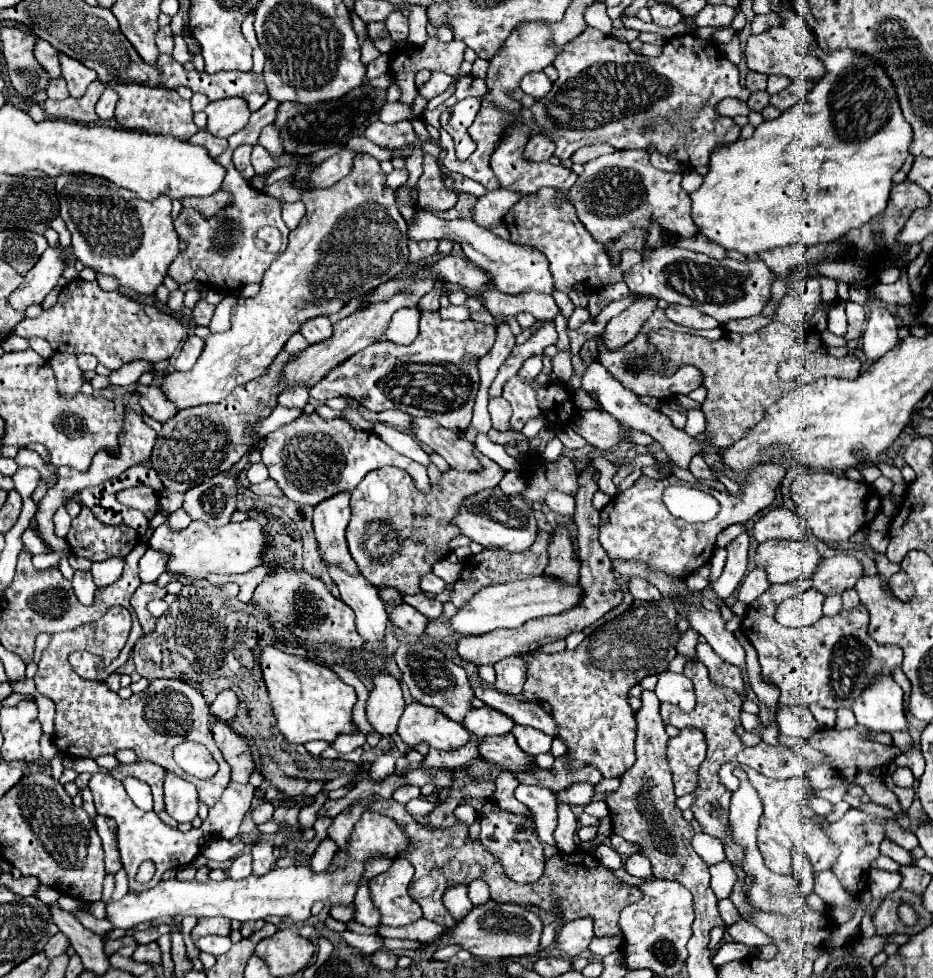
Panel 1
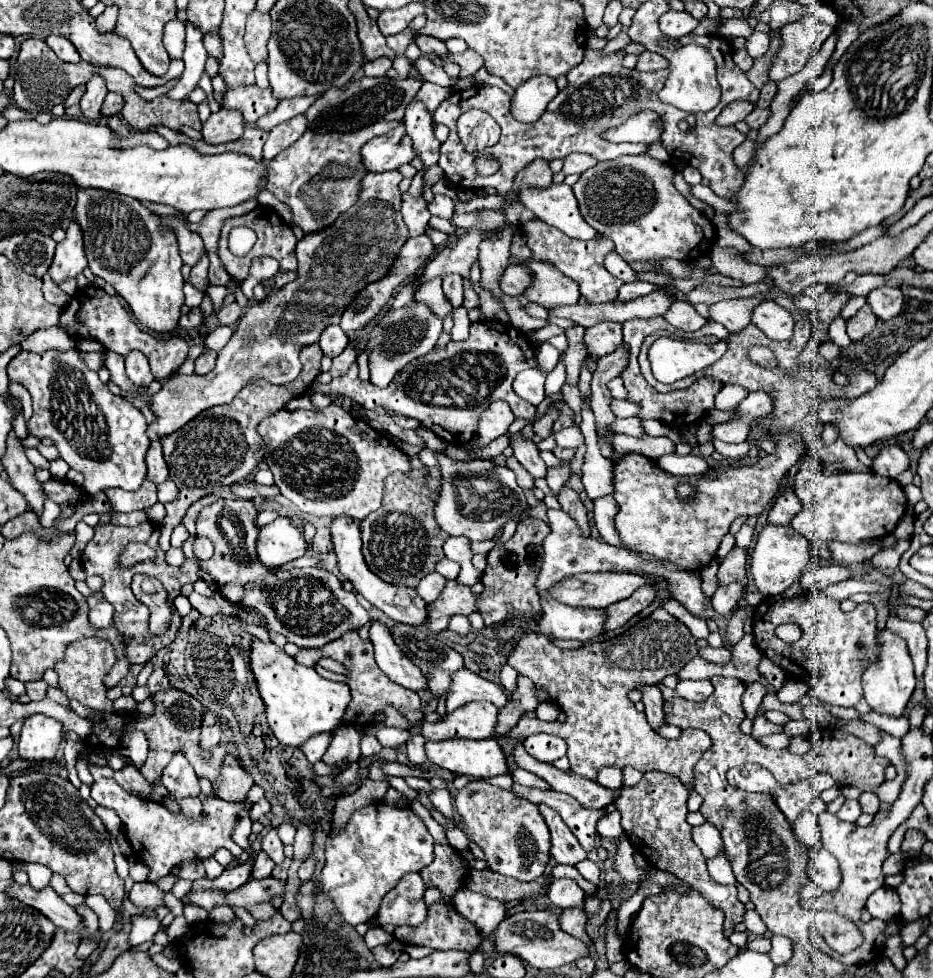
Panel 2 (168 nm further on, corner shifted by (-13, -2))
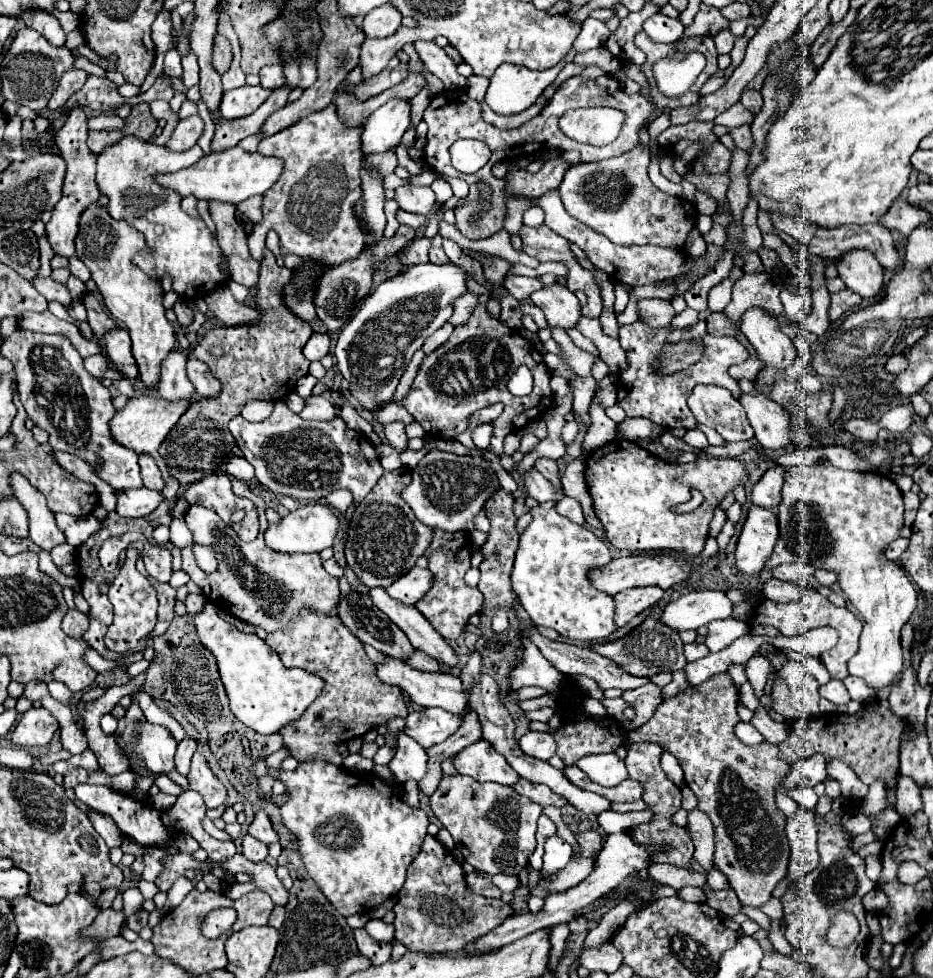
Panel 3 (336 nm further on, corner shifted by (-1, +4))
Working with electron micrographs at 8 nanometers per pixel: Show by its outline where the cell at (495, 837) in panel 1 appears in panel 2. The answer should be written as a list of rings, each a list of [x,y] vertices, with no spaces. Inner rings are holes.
[[[485,780],[469,782],[465,788],[455,792],[453,800],[455,812],[465,824],[465,836],[487,854],[487,864],[493,872],[517,878],[521,882],[531,882],[545,872],[551,858],[551,836],[537,804],[517,798],[513,792],[491,786]]]

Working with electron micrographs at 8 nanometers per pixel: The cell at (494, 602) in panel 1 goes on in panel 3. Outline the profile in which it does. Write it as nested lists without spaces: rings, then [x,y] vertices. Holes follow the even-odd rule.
[[[639,554],[639,556],[615,558],[601,568],[589,570],[589,582],[593,582],[593,586],[597,586],[597,590],[601,590],[609,596],[615,596],[621,590],[637,588],[637,586],[659,586],[659,588],[667,590],[673,584],[683,582],[687,578],[689,570],[691,570],[691,566],[685,560],[677,560],[677,558],[661,556],[661,554]]]

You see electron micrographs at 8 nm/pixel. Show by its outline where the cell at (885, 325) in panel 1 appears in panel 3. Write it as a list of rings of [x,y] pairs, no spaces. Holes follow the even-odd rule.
[[[853,250],[839,258],[837,264],[839,278],[845,286],[857,292],[861,298],[877,300],[883,292],[883,268],[877,264],[873,254],[863,250]]]

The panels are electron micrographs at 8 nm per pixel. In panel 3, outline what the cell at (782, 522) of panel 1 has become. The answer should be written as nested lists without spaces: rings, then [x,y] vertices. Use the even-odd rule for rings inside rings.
[[[773,466],[769,468],[763,478],[755,484],[753,488],[753,504],[767,508],[767,510],[775,510],[781,504],[781,488],[783,488],[783,472],[785,468],[781,466]]]

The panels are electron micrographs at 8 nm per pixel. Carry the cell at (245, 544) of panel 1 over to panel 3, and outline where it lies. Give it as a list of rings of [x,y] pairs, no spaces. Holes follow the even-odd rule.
[[[323,504],[313,506],[299,506],[295,512],[283,516],[277,524],[269,524],[265,530],[265,544],[279,554],[307,554],[307,552],[321,552],[333,544],[333,538],[339,528],[339,518],[331,512],[331,508]]]

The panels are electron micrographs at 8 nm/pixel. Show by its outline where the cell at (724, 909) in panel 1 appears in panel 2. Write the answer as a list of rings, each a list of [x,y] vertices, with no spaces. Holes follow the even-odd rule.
[[[749,910],[747,914],[745,914],[745,918],[743,918],[743,924],[747,926],[747,932],[751,932],[751,934],[757,934],[757,936],[763,936],[765,932],[767,932],[767,926],[763,924],[763,920],[753,912],[753,910]]]

